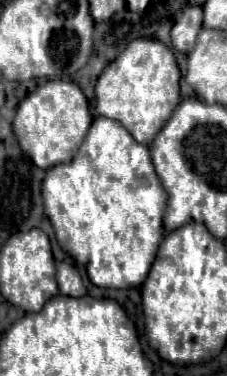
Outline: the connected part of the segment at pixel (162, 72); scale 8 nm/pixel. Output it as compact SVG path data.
M137 38L101 72L95 86L95 110L121 122L139 144L149 146L181 100L179 80L173 52L161 40Z

